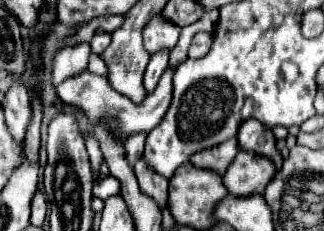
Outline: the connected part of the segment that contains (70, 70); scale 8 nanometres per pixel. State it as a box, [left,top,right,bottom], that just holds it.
[51,44,91,86]

